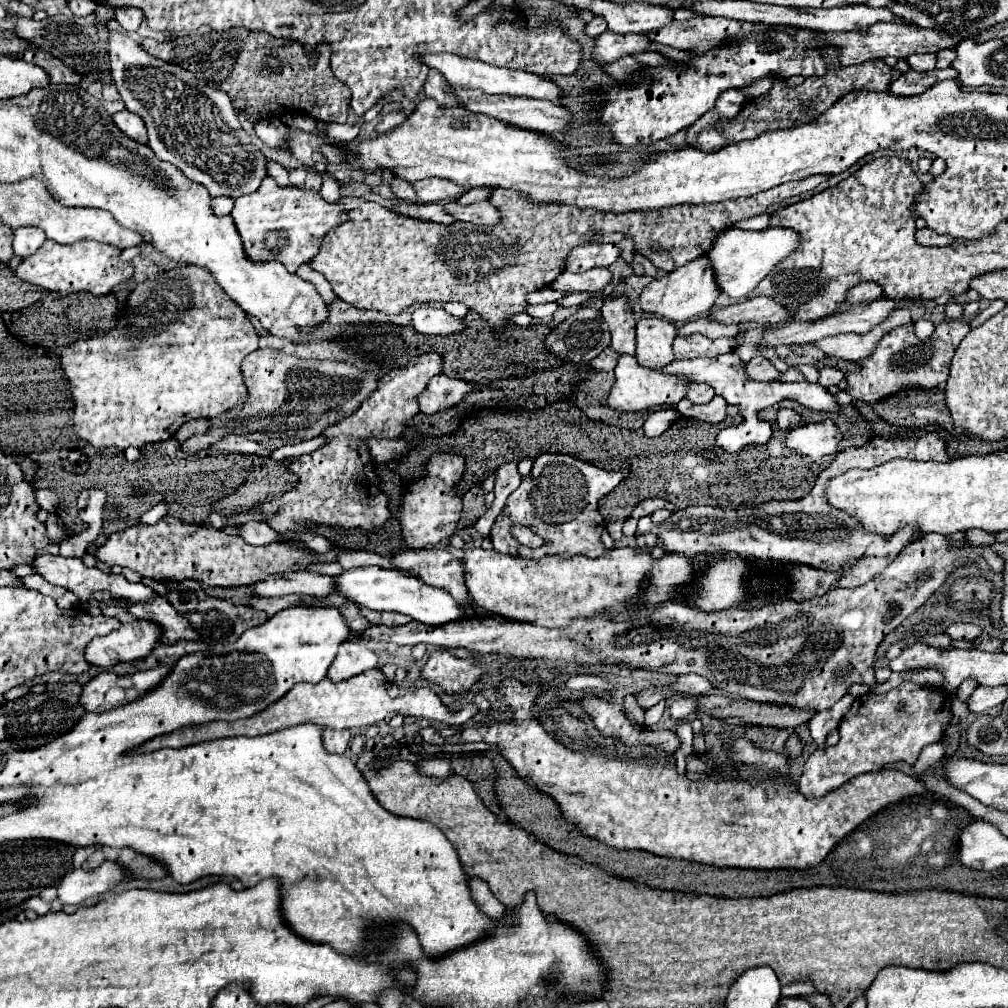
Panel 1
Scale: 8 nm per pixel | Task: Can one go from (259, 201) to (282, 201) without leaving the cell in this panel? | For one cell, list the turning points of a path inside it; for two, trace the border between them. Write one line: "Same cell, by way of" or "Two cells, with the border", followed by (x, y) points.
Same cell, by way of (270, 201)

